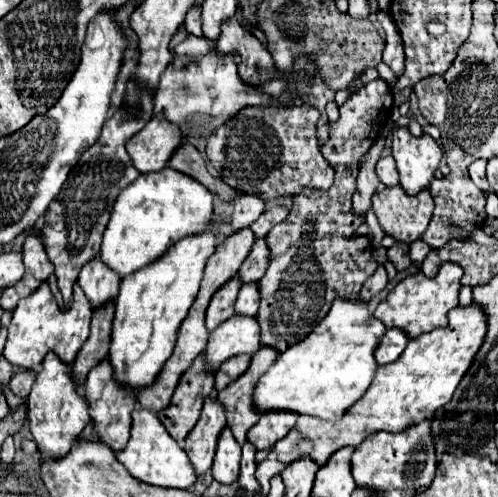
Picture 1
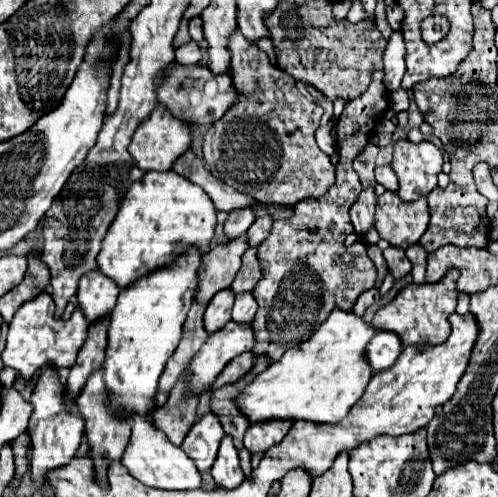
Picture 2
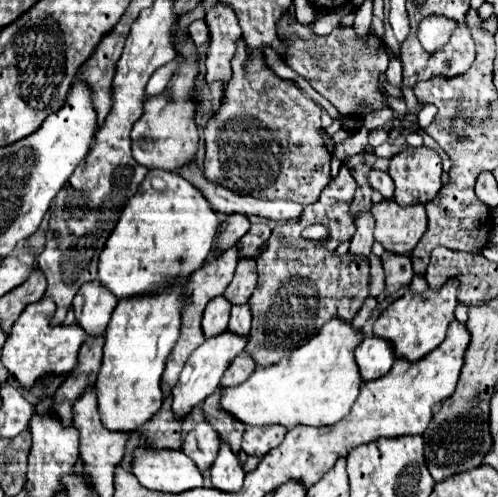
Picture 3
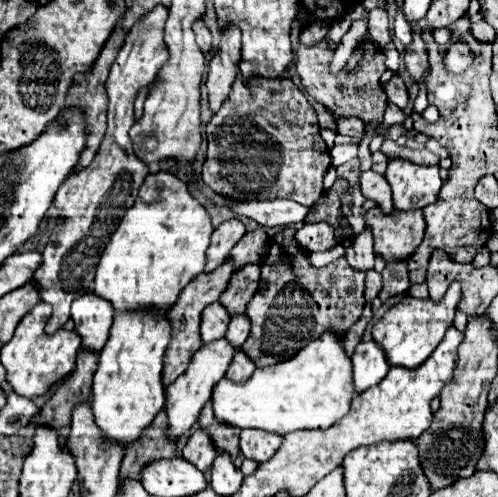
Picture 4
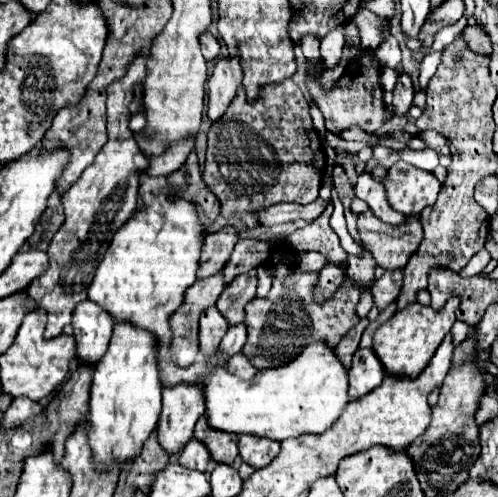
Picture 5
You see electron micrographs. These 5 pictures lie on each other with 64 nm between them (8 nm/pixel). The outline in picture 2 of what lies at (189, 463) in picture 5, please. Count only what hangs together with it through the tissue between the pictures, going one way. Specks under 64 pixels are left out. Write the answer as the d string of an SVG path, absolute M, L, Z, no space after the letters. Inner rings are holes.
M206 414L198 424L190 428L182 442L182 450L194 460L200 472L206 472L214 464L222 438L224 430L220 426L220 420L214 414Z

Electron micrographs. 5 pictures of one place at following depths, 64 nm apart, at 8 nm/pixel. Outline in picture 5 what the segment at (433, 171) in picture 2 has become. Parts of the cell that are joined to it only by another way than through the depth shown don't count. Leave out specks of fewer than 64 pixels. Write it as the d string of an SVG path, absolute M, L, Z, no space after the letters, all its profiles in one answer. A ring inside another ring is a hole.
M410 166L406 172L392 168L384 180L384 188L388 192L388 204L396 212L418 216L426 206L436 202L440 182L432 172Z

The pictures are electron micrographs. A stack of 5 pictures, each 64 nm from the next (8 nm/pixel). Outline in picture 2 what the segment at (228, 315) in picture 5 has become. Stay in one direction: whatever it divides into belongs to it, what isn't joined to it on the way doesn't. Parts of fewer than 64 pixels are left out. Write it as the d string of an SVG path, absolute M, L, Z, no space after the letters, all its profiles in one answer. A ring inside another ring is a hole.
M248 248L248 252L244 252L244 260L240 266L240 272L236 274L230 290L238 296L242 292L252 292L254 286L260 280L260 264L256 258L256 248Z

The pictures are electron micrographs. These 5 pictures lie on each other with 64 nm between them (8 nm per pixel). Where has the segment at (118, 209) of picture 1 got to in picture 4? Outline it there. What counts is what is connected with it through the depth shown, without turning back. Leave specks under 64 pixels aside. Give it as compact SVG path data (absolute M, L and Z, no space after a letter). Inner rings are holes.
M156 172L148 174L144 184L140 186L138 198L132 208L128 208L124 220L120 222L118 230L110 238L106 250L102 252L100 264L96 268L94 278L94 294L112 302L114 310L170 310L180 290L194 280L206 262L206 248L210 246L210 236L214 228L210 224L208 210L190 194L188 186L178 180L172 172Z

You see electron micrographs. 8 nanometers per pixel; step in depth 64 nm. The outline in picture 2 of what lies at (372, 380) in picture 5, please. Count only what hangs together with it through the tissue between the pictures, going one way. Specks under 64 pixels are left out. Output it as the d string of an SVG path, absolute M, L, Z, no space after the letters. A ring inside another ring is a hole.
M378 332L368 342L368 364L372 364L372 374L388 370L402 352L402 342L392 332Z

